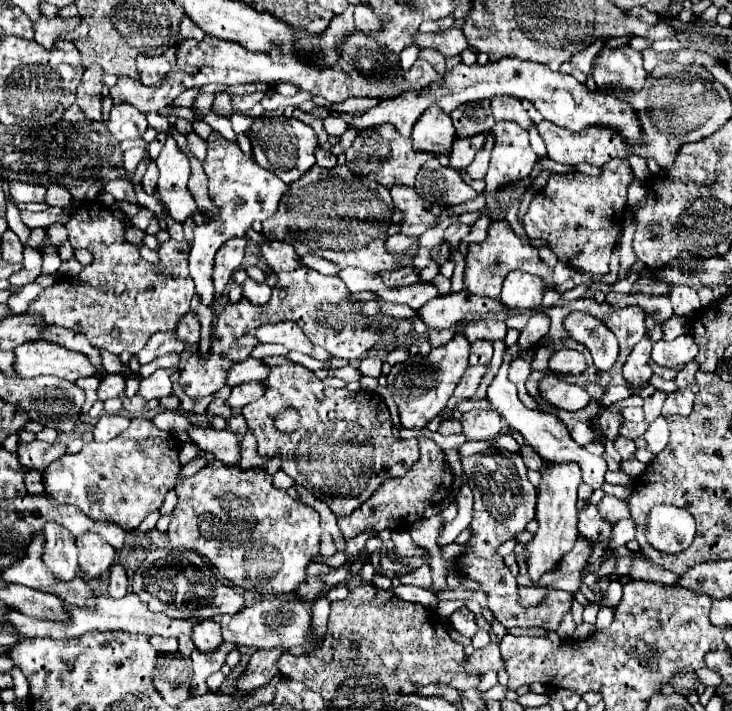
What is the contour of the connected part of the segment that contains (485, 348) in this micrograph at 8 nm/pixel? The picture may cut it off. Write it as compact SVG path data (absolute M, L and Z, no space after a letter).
M489 341L471 343L471 355L469 355L471 365L489 365L491 357L493 357L493 347Z

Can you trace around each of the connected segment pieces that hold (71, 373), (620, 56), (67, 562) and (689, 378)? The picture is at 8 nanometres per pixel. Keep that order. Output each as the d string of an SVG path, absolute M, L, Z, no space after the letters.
M29 341L15 349L15 373L21 377L51 375L75 383L77 377L105 377L103 367L95 367L87 355L65 349L49 341Z
M623 45L601 53L597 67L593 69L593 79L597 87L603 87L605 91L615 89L617 85L635 89L645 85L647 71L643 69L641 53L633 51L629 45Z
M49 521L43 531L45 531L43 563L61 581L73 579L79 567L77 563L79 551L75 547L75 537L55 521Z
M689 361L677 375L675 375L675 383L677 383L677 387L681 387L681 389L685 389L687 385L691 385L691 383L695 383L695 373L697 373L697 363L695 361Z

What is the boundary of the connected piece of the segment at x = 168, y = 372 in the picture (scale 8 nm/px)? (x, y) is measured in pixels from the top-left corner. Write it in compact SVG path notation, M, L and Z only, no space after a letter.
M171 367L171 369L157 369L151 377L141 379L141 387L139 387L139 395L143 399L163 399L167 395L173 393L173 381L171 375L177 373L179 367Z

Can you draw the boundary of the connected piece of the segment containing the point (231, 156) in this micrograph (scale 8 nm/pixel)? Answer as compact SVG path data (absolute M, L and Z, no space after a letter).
M211 133L207 139L207 154L203 162L203 169L208 177L208 191L211 199L217 203L218 213L210 214L205 211L200 211L203 216L208 218L208 222L199 227L195 227L195 239L191 241L191 253L189 253L189 273L195 281L195 293L199 297L201 305L211 305L215 299L215 287L213 287L213 257L219 251L219 247L233 235L243 235L253 221L265 221L269 219L275 211L277 211L277 203L281 199L281 195L285 193L285 183L275 177L273 173L261 169L253 159L247 159L243 155L243 151L239 149L237 143L231 143L227 139L223 139L219 133Z

